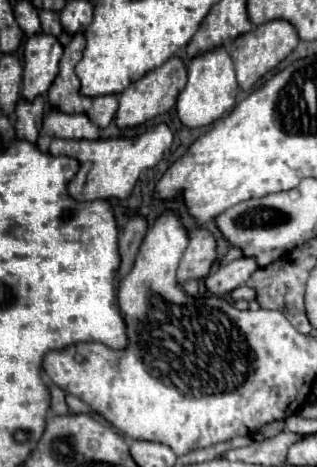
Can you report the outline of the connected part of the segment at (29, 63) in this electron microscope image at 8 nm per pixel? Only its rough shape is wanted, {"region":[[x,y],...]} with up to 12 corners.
{"region":[[46,33],[24,45],[22,99],[46,95],[62,45]]}

